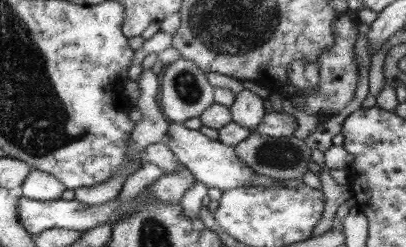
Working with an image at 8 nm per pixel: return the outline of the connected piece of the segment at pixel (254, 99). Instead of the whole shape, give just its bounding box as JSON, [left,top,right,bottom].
[229,86,267,132]

